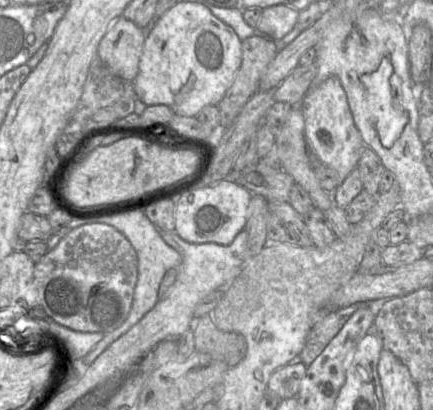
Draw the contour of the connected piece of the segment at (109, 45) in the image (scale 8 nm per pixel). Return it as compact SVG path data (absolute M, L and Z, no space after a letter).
M120 16L102 37L97 55L115 75L133 82L138 74L145 38L146 29Z

